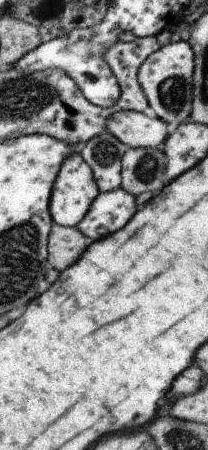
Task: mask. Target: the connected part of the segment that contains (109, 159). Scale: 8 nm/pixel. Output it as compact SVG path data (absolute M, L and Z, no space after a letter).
M108 130L83 145L80 152L92 167L101 192L108 193L121 188L123 160L129 148Z

